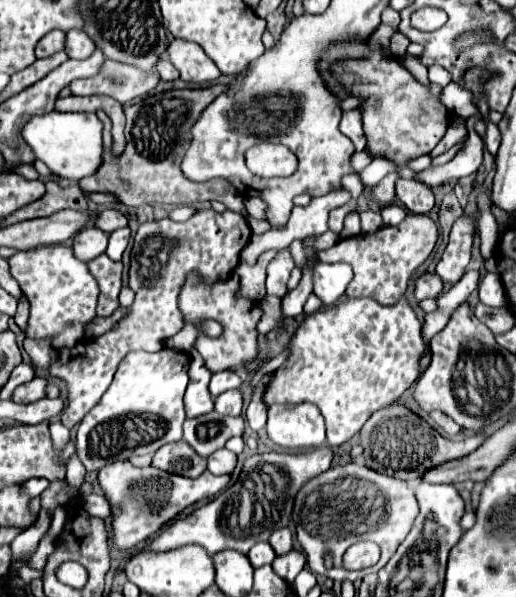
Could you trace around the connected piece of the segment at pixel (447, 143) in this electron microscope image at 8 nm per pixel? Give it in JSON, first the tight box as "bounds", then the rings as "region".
{"bounds":[430,117,468,158],"region":[[[458,117],[456,123],[451,124],[448,127],[445,135],[442,137],[434,150],[432,150],[430,156],[434,158],[443,154],[445,151],[455,145],[461,138],[465,137],[468,133],[465,123],[465,118]]]}

